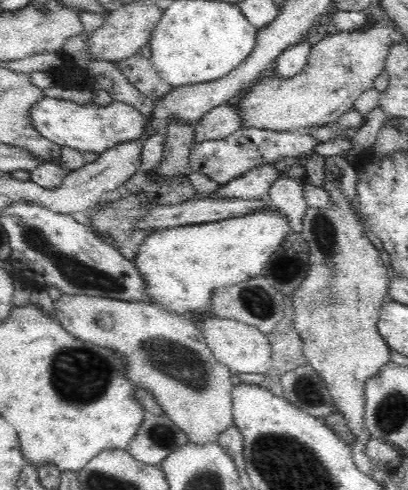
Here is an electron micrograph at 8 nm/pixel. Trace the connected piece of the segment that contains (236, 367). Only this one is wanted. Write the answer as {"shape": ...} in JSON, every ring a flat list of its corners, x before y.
{"shape":[[206,314,200,318,200,328,216,360,230,368,232,373,264,374,270,371,273,363,271,343,267,334,262,333,258,328,241,321]]}

